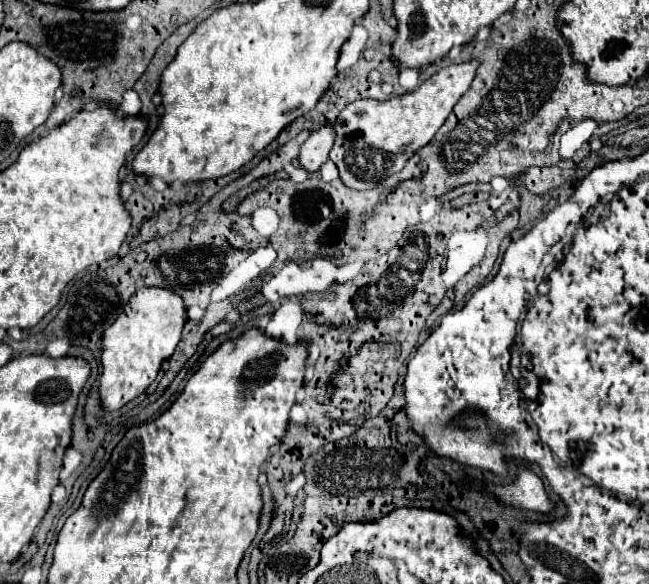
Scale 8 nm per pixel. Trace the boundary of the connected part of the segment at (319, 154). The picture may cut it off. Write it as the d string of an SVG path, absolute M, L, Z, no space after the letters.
M322 125L320 129L312 131L310 137L304 141L298 155L298 161L302 163L302 167L310 173L318 171L320 165L328 159L334 139L336 139L336 129L332 125Z

